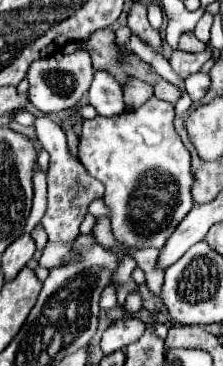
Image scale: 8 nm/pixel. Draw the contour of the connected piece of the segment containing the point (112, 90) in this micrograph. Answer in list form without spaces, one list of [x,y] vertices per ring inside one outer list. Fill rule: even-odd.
[[[95,71],[93,83],[89,87],[89,105],[93,105],[97,113],[105,117],[115,117],[125,111],[123,89],[119,87],[117,79],[113,79],[113,75]]]

